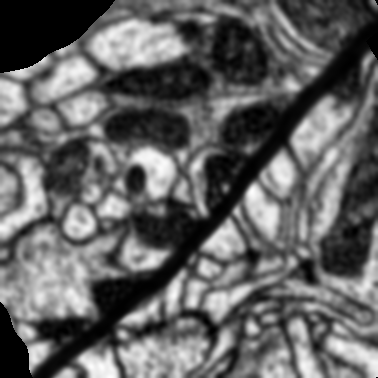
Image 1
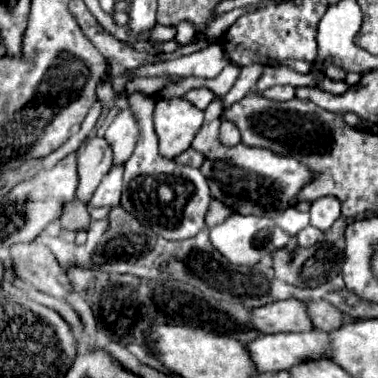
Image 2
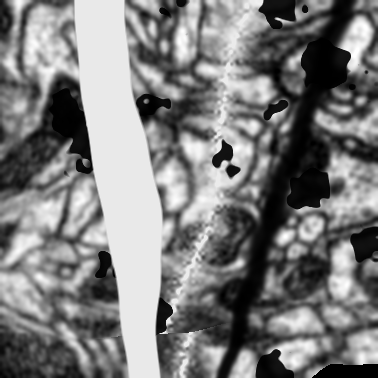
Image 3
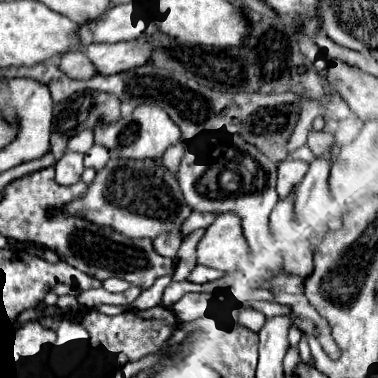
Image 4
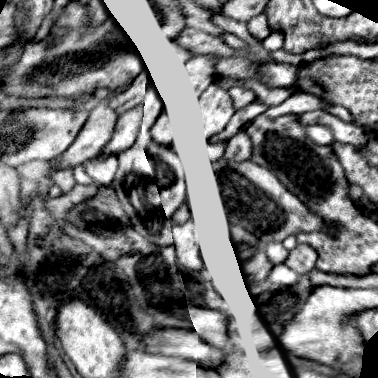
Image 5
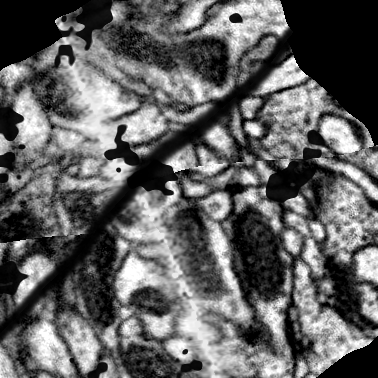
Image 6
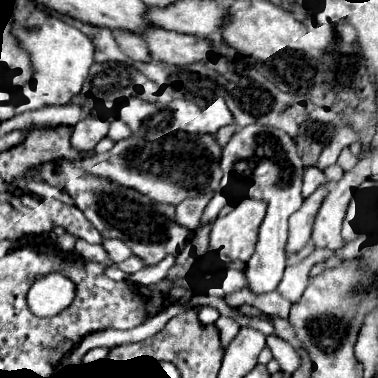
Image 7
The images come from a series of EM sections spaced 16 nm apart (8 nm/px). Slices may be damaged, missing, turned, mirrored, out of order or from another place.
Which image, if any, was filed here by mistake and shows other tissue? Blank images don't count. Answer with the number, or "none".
none

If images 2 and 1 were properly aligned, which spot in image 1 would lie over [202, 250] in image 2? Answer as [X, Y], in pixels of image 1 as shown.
[177, 145]

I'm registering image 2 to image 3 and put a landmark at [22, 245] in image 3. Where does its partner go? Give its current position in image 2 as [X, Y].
[42, 215]

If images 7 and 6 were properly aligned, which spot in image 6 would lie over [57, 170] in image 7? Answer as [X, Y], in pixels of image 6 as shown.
[254, 333]

